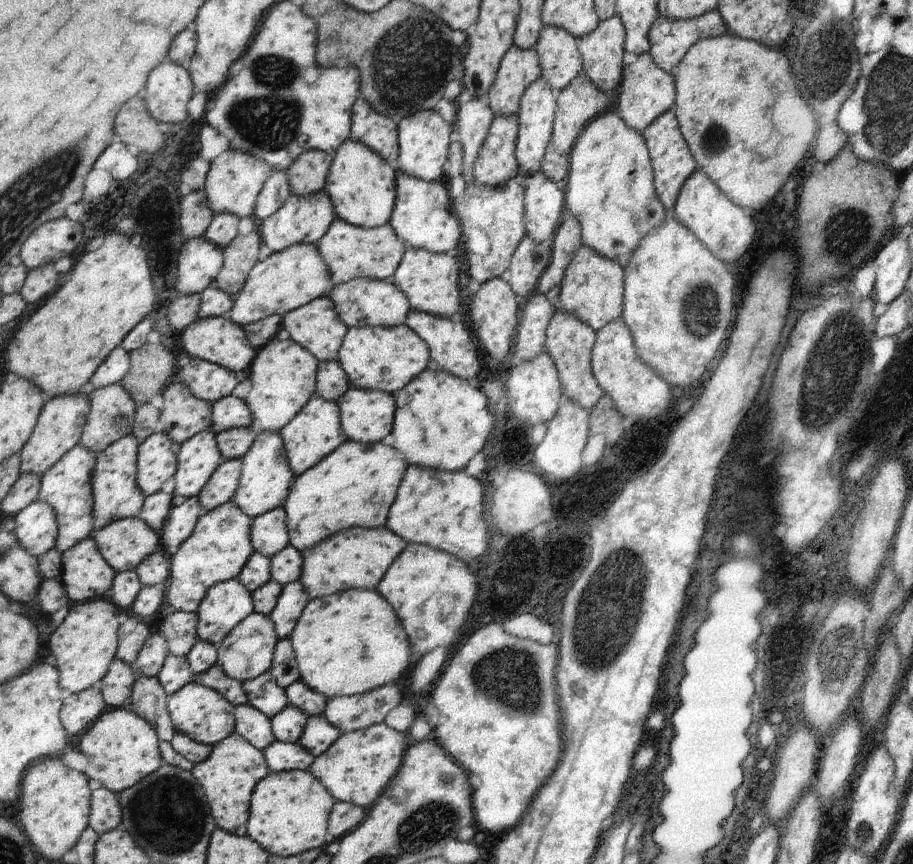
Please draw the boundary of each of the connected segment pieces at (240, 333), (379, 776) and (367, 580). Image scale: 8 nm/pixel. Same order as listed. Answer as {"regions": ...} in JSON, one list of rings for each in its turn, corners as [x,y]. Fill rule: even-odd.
{"regions":[[[[205,318],[199,319],[182,332],[183,346],[191,357],[198,357],[215,364],[231,372],[239,372],[248,368],[248,371],[258,356],[258,350],[251,345],[250,337],[246,330],[239,324],[230,321],[229,318]]],[[[387,724],[371,726],[366,730],[343,733],[341,738],[316,758],[310,772],[326,785],[338,802],[330,816],[330,837],[340,841],[365,822],[365,810],[376,804],[391,780],[398,775],[411,745],[407,733],[398,732]]],[[[388,527],[377,530],[347,528],[323,540],[315,548],[302,552],[304,564],[300,582],[303,582],[311,599],[347,592],[353,588],[375,590],[385,578],[389,566],[394,564],[399,554],[406,551],[405,546],[407,542]]]]}

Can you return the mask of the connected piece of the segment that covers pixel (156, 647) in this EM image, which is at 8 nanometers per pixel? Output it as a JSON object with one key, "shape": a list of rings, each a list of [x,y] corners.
{"shape":[[[160,631],[153,634],[143,646],[142,652],[139,652],[138,660],[135,662],[138,676],[157,677],[169,655],[166,638]]]}

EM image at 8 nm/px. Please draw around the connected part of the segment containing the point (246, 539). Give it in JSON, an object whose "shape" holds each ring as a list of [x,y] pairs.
{"shape":[[[229,502],[223,507],[206,511],[199,518],[196,530],[171,558],[171,575],[166,587],[166,602],[177,611],[198,613],[203,600],[217,584],[238,579],[254,555],[251,526],[254,519],[247,516],[237,504]]]}

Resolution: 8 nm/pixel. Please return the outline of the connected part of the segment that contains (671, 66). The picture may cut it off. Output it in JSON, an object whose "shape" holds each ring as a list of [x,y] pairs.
{"shape":[[[709,10],[699,18],[687,18],[687,20],[674,20],[660,15],[655,20],[654,27],[650,31],[651,56],[654,57],[655,64],[659,65],[665,72],[674,74],[683,58],[690,52],[690,49],[703,38],[714,38],[723,36],[727,26],[716,10]]]}

